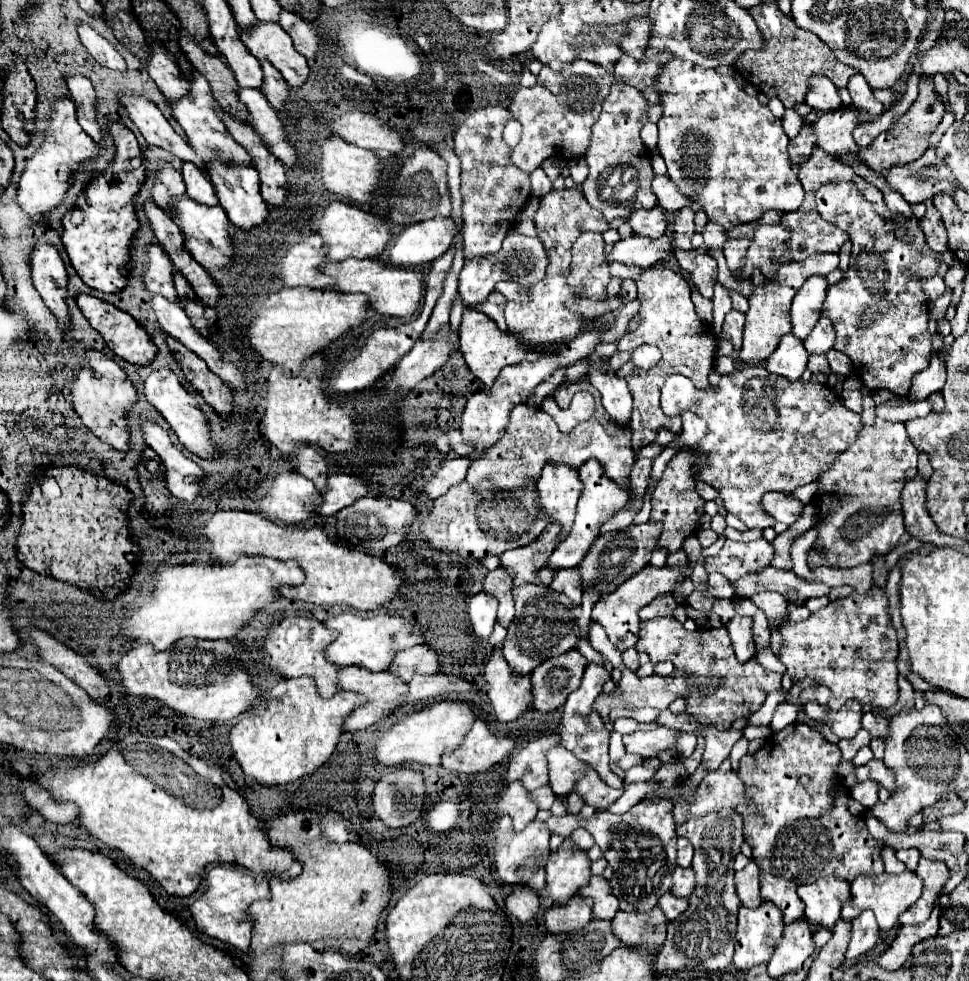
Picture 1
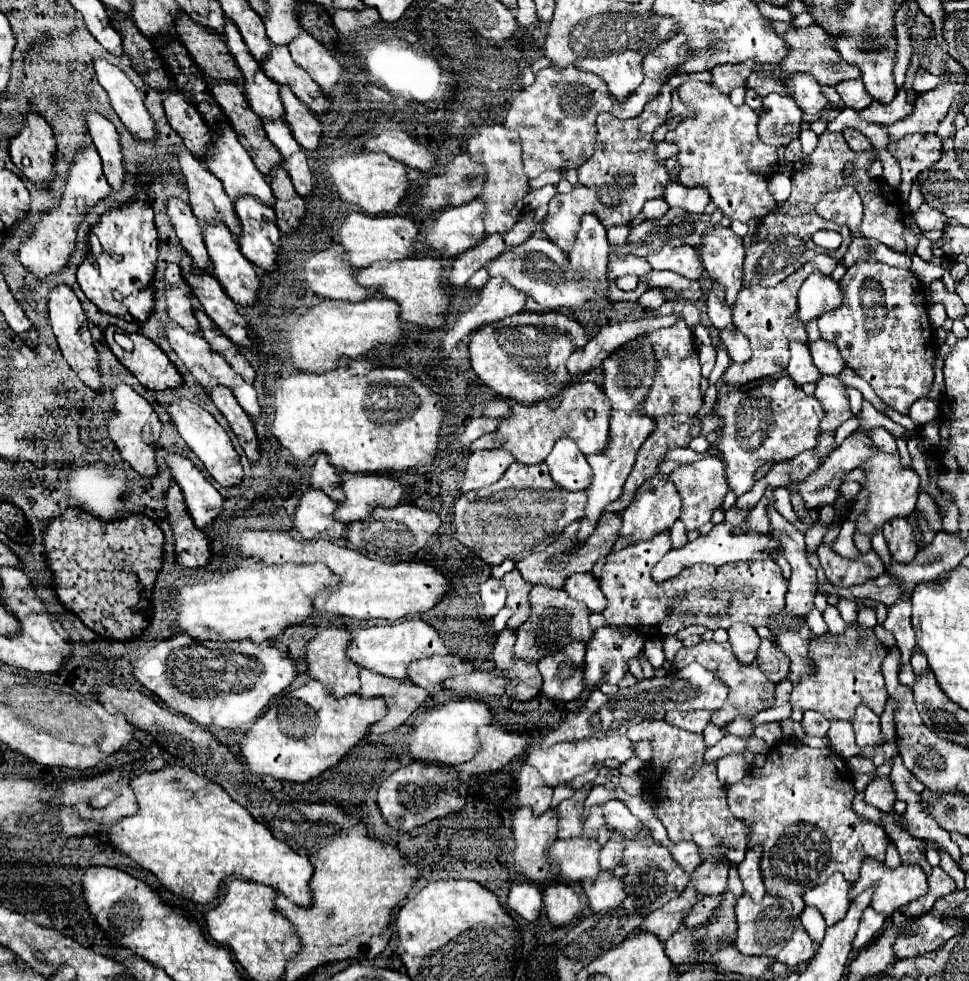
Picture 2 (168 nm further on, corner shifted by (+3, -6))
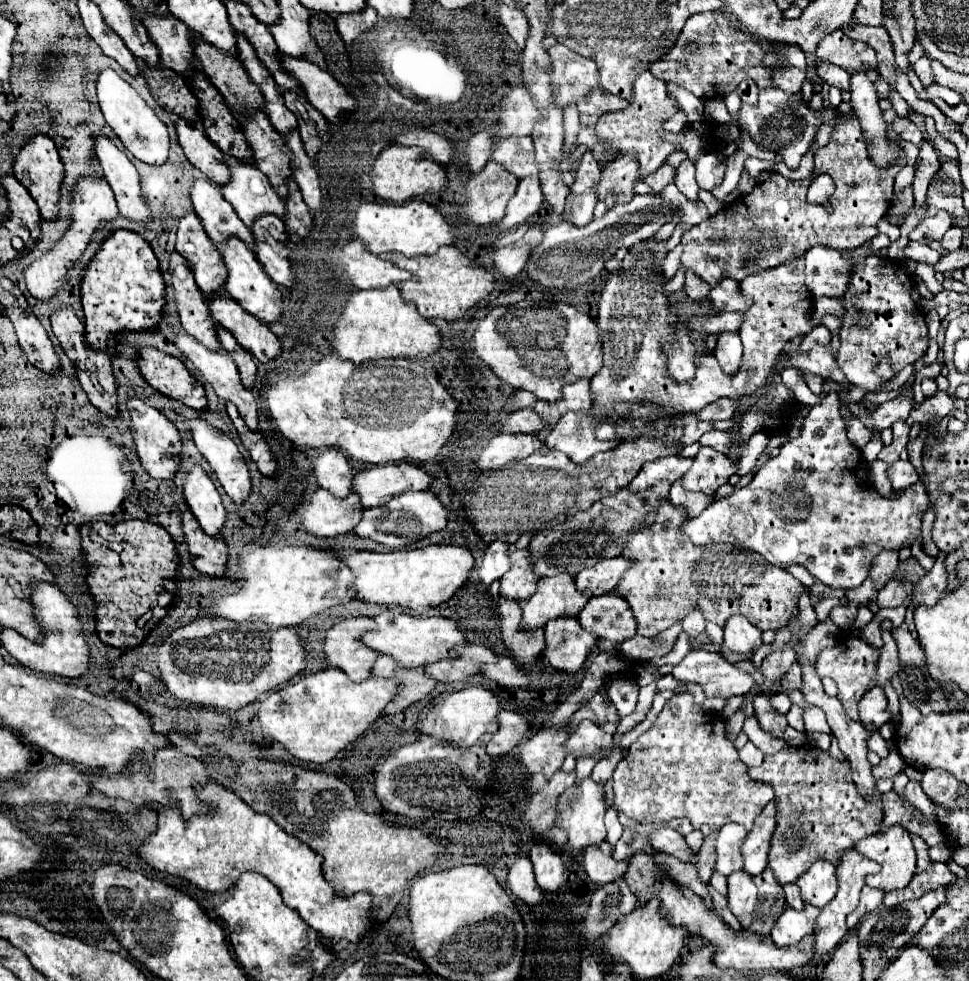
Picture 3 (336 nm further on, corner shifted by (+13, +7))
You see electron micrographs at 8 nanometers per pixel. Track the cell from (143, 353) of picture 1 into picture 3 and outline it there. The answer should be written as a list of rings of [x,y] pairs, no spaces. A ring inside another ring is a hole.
[[[143,349],[139,365],[145,381],[159,393],[177,399],[195,411],[207,409],[207,397],[201,381],[187,371],[181,359],[157,349]]]

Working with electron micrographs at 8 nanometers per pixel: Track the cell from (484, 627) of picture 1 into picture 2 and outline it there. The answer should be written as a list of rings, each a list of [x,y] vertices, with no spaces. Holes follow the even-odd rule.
[[[489,578],[487,582],[481,584],[479,596],[481,596],[481,620],[489,622],[489,618],[493,618],[505,606],[507,592],[503,590],[499,580]]]

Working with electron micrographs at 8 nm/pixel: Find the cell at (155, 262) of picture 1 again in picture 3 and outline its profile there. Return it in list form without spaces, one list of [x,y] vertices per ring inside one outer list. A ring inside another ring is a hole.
[[[175,253],[173,265],[181,267],[181,275],[175,277],[175,301],[177,301],[179,319],[181,319],[183,329],[207,349],[211,351],[221,349],[221,343],[217,339],[217,325],[211,319],[207,301],[197,289],[189,263],[179,253]]]

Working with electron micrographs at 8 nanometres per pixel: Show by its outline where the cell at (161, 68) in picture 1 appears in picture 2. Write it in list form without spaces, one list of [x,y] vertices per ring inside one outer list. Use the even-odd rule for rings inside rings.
[[[175,90],[163,92],[163,108],[171,128],[175,128],[175,132],[183,138],[187,150],[199,158],[199,150],[207,146],[207,126],[197,108]]]

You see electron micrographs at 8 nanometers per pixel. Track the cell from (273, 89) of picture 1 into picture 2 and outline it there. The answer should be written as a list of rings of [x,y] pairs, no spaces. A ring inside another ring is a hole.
[[[285,84],[279,86],[279,94],[281,94],[281,102],[285,106],[285,122],[289,124],[293,138],[307,150],[315,150],[319,136],[321,136],[321,124],[319,120],[309,112],[309,108],[299,102],[299,98],[295,98],[295,94],[291,92],[291,88],[287,88]]]

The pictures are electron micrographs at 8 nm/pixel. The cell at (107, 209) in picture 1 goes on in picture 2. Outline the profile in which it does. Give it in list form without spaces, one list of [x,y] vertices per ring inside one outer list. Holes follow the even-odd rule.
[[[149,170],[139,174],[133,198],[99,216],[85,240],[87,256],[77,268],[77,282],[85,296],[99,306],[99,310],[121,316],[127,322],[139,322],[151,314],[151,278],[159,244],[155,226],[151,224],[151,204],[147,200],[147,184],[153,176],[155,174]]]

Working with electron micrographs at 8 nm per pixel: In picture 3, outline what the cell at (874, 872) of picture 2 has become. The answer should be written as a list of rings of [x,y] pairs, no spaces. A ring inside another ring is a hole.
[[[901,825],[861,839],[855,849],[881,865],[881,873],[867,877],[869,887],[903,889],[915,875],[915,849],[909,831]]]

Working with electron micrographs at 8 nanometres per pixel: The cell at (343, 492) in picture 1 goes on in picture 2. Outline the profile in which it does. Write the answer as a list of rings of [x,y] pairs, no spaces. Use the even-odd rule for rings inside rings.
[[[357,474],[351,476],[351,480],[345,480],[341,484],[341,490],[345,494],[345,500],[337,504],[337,510],[333,512],[339,522],[353,522],[359,518],[367,518],[367,514],[375,506],[395,506],[403,500],[405,488],[391,478],[379,476],[379,474]]]

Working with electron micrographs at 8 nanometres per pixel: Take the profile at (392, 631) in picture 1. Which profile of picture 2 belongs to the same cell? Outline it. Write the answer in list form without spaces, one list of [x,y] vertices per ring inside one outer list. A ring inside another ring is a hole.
[[[397,620],[389,624],[375,624],[367,628],[347,628],[351,642],[347,646],[347,656],[361,668],[389,676],[407,678],[407,664],[419,658],[429,658],[433,654],[449,654],[439,634],[423,620]]]

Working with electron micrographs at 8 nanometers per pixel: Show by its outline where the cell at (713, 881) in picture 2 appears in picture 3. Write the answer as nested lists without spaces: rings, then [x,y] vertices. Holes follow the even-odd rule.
[[[729,823],[719,829],[717,837],[717,871],[723,875],[729,875],[731,871],[739,871],[743,867],[743,855],[741,845],[747,837],[747,829]]]

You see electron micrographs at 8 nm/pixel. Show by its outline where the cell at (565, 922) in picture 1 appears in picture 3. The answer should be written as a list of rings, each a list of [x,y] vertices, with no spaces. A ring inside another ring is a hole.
[[[537,843],[531,849],[531,863],[535,869],[535,879],[539,887],[547,893],[553,893],[563,883],[563,861],[547,843]]]

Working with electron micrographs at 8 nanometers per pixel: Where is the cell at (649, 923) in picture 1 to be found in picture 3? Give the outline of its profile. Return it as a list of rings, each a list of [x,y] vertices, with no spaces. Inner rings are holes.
[[[713,831],[711,835],[705,837],[705,843],[701,847],[701,851],[697,853],[697,871],[701,881],[709,881],[711,873],[715,871],[715,839],[717,839],[719,831]]]

